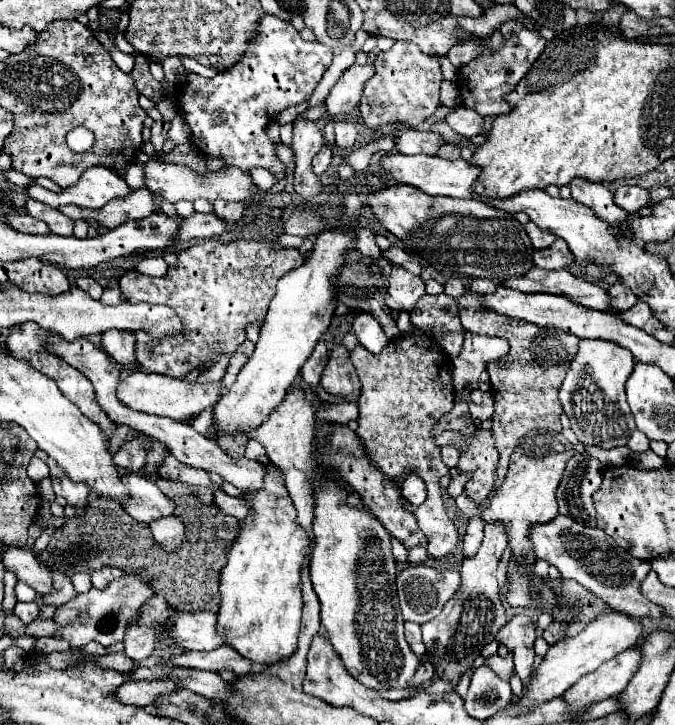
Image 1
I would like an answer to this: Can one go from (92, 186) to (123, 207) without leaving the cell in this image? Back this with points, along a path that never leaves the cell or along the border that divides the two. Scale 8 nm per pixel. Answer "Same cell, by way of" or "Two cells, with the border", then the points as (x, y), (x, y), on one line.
Two cells, with the border (60, 209), (65, 205), (76, 205), (87, 209), (101, 210), (107, 203), (113, 201), (114, 198), (126, 197), (126, 194), (129, 194), (131, 189)

